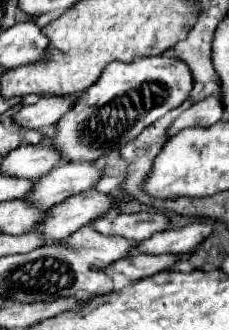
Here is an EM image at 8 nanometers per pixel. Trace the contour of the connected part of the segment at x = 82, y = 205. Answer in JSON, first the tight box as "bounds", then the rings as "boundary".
{"bounds":[32,189,114,243],"boundary":[[[88,189],[88,191],[84,191],[84,193],[72,195],[72,197],[64,199],[64,201],[60,201],[60,203],[52,205],[50,209],[46,209],[46,217],[44,217],[44,221],[38,223],[36,229],[32,229],[32,231],[38,231],[40,237],[42,237],[44,241],[48,241],[48,243],[60,241],[60,239],[68,237],[70,233],[74,233],[76,229],[88,225],[88,223],[94,221],[96,217],[108,213],[108,209],[112,207],[112,203],[114,203],[112,197],[108,197],[108,195],[104,195],[104,193],[98,193],[98,191],[94,191],[94,189]]]}

